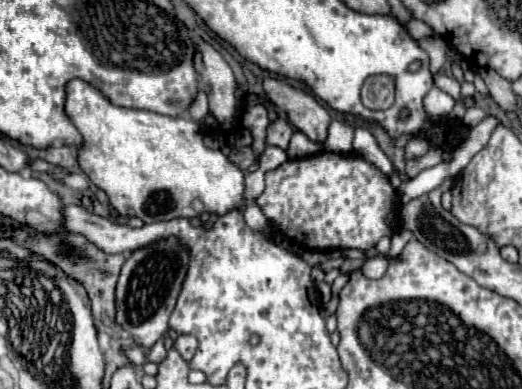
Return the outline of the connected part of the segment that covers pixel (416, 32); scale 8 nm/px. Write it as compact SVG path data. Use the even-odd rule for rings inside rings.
M408 20L408 22L404 22L408 28L408 32L410 32L410 36L414 38L414 40L420 40L420 38L424 38L424 36L430 36L430 34L434 34L432 32L432 28L428 26L428 24L424 24L424 22L420 22L420 20Z

